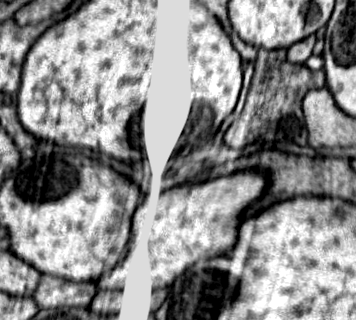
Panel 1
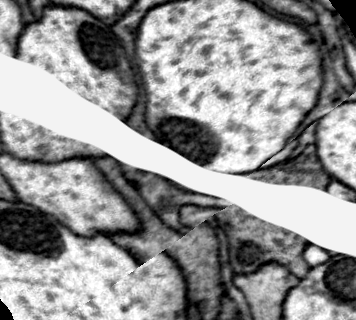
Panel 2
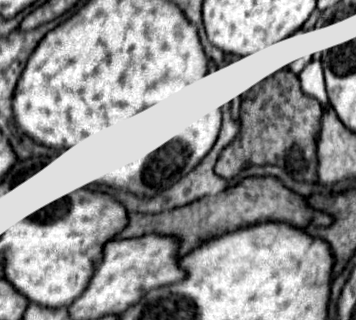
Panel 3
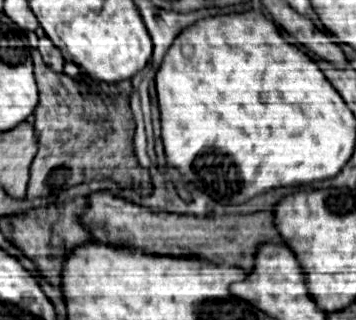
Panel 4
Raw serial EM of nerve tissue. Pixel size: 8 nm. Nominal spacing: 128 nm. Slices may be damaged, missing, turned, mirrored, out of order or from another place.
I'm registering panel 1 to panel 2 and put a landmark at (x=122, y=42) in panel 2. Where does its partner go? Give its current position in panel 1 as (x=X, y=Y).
(x=33, y=160)

